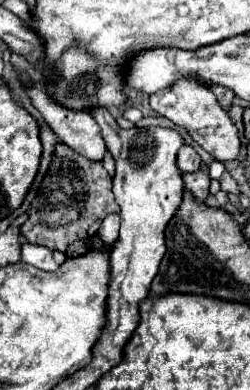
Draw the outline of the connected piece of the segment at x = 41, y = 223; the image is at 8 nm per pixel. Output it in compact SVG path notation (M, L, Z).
M56 143L54 155L44 175L36 197L30 203L28 219L20 227L20 235L28 243L44 245L56 251L66 251L66 247L76 239L88 239L88 231L94 223L102 221L108 213L118 211L112 195L112 179L102 163L92 163L84 159L66 143Z

